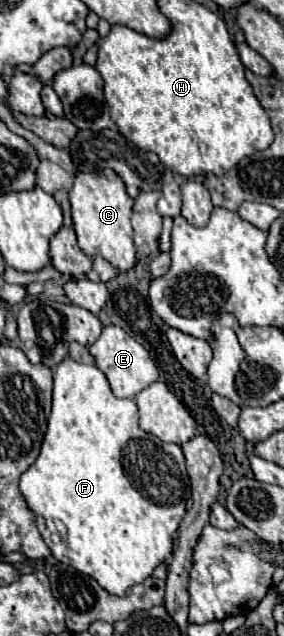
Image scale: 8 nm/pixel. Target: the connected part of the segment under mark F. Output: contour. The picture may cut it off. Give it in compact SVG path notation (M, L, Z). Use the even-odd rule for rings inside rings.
M67 357L65 361L61 361L61 365L55 369L55 385L53 385L53 411L49 415L49 425L47 425L47 433L41 445L41 453L37 457L37 461L21 475L19 479L19 489L25 497L25 501L29 503L29 507L35 511L37 515L37 525L39 525L39 533L45 539L45 543L49 545L53 557L65 565L73 565L73 569L93 577L95 581L99 581L99 585L103 589L107 589L113 595L127 595L127 589L145 581L159 563L163 563L167 559L167 555L171 555L173 551L173 539L177 533L177 527L185 515L185 497L191 495L189 489L189 475L185 469L185 457L179 445L175 443L165 443L159 437L153 437L149 433L145 433L139 423L137 423L137 405L133 399L117 399L111 393L109 381L103 375L101 369L97 369L97 365L85 365L85 363L77 363L71 357ZM131 477L139 477L139 489L133 485Z

